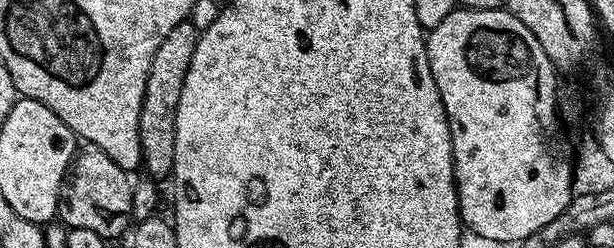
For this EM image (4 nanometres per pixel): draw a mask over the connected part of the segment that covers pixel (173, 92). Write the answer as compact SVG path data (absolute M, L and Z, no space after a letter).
M188 20L177 24L165 40L161 40L161 48L153 52L153 64L149 64L149 76L145 80L145 96L141 104L141 120L139 121L139 139L143 153L142 169L148 170L150 177L170 179L175 169L175 121L177 108L181 100L181 88L185 84L185 76L189 72L189 64L193 60L193 52L197 52L200 27Z

